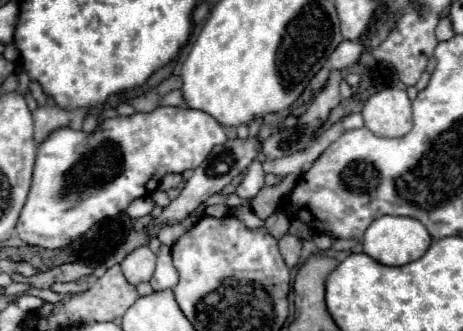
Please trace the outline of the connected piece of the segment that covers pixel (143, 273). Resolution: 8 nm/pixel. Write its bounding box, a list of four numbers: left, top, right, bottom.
[122,246,156,284]

